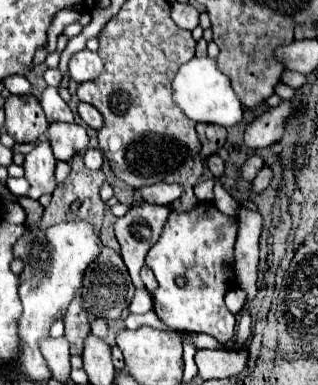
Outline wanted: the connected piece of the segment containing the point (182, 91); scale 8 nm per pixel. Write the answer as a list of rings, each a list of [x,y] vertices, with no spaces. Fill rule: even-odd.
[[[194,57],[184,63],[172,81],[172,89],[174,101],[180,111],[196,123],[216,123],[222,127],[232,127],[242,121],[242,103],[230,87],[230,79],[218,69],[216,61],[210,57]]]

